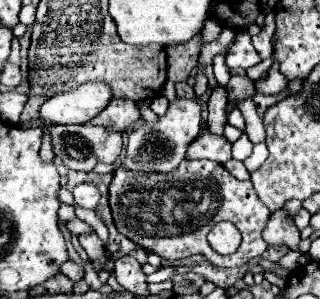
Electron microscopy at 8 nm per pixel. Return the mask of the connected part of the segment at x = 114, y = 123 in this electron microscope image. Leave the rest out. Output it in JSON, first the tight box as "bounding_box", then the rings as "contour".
{"bounding_box":[83,99,142,131],"contour":[[[112,99],[110,105],[96,119],[83,125],[99,125],[108,129],[116,129],[116,131],[126,131],[138,123],[142,123],[142,113],[134,101]]]}

